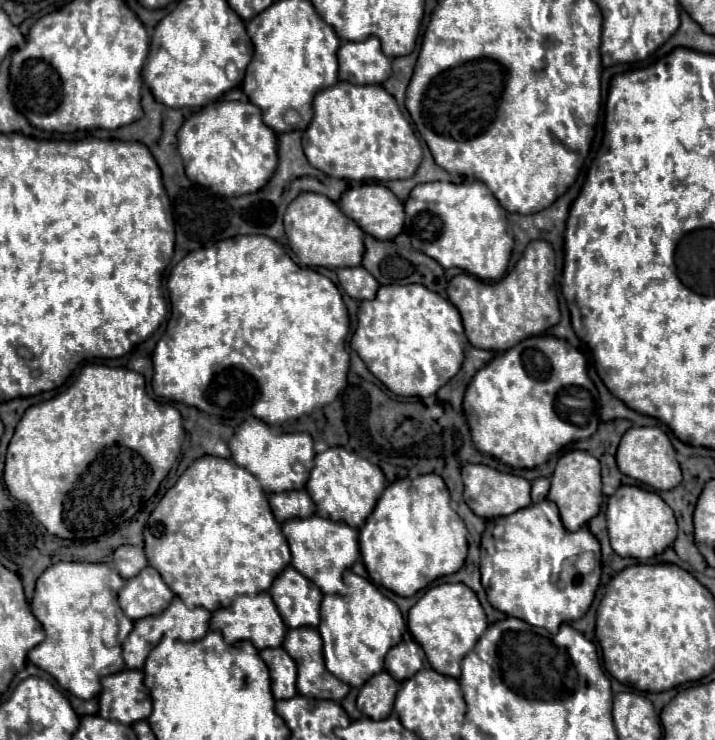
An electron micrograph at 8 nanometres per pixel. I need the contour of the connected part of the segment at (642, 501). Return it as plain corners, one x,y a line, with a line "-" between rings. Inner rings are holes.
619,487
615,495
607,501
607,529
611,537
611,547
621,557
651,559
661,555
677,537
677,521
673,509
655,493
641,487

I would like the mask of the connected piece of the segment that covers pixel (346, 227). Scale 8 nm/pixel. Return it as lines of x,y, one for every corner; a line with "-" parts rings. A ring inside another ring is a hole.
301,193
285,213
285,233
289,247
299,257
299,263
305,267
355,267
363,259
363,237
365,233
343,215
337,203
319,193

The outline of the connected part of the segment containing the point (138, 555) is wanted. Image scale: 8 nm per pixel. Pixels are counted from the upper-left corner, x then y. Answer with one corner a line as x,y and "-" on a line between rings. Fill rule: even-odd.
135,545
119,547
115,551
115,555
113,555
113,567
117,569
117,573
123,579
135,577
141,569
147,567
147,559
145,559
143,547
135,547

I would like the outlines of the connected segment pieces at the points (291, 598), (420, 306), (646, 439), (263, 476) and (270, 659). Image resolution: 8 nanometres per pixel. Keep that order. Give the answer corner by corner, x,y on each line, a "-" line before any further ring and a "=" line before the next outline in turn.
287,567
269,589
285,625
289,629
317,627
321,621
319,605
323,593
319,587
303,577
297,569
=
383,285
375,299
359,305
359,327
351,339
351,347
365,361
367,369
393,393
403,397
431,397
463,365
463,345
467,339
465,331
461,331
461,321
455,305
425,285
=
631,427
619,443
617,449
617,467
623,475
629,475
635,481
641,481
653,489
673,489
681,483
681,469
677,463
677,453
659,427
=
253,419
245,421
229,441
229,449
233,453
233,461
251,471
263,485
267,493
283,493
291,489
303,489
309,477
309,469
313,467
315,451
313,441
307,433
283,433
275,435
267,423
=
283,647
279,649
263,649
261,659
267,663
269,673
271,673
271,691
275,699
287,699
297,695
297,665
295,661
287,655

